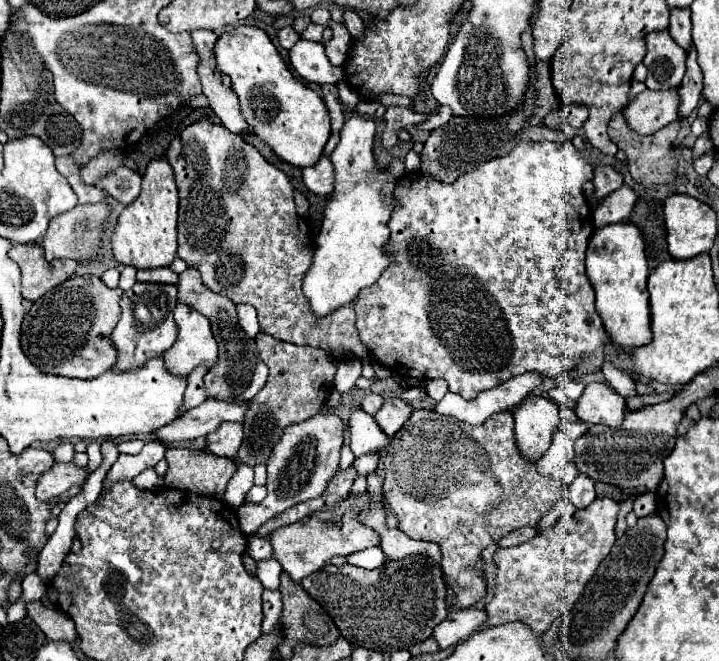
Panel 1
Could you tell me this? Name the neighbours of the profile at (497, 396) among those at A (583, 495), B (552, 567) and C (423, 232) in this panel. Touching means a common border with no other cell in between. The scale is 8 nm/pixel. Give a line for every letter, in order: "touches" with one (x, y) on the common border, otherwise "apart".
A: apart
B: apart
C: touches (499, 384)

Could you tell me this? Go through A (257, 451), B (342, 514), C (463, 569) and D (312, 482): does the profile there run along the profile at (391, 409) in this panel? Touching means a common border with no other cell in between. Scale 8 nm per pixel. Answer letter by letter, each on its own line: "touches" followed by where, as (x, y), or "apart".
A: apart
B: apart
C: touches (403, 423)
D: apart

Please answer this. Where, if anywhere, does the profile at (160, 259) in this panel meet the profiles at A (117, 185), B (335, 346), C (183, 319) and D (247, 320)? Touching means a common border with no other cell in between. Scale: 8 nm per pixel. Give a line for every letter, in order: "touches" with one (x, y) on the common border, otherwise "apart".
A: touches (138, 194)
B: touches (178, 202)
C: apart
D: apart

